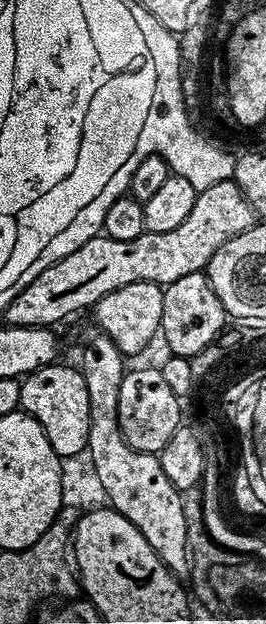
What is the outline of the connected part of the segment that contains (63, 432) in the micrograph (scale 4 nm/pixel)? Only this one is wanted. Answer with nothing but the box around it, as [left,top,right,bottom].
[21,363,91,456]

